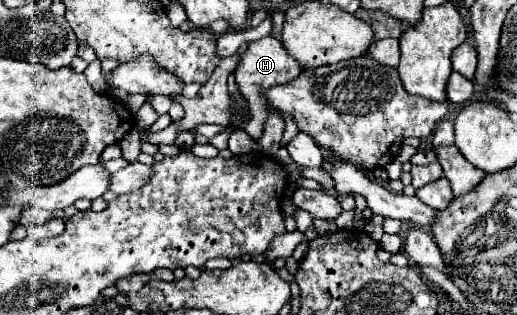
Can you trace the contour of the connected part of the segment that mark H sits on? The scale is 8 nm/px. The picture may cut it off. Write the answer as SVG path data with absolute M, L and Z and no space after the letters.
M266 36L256 42L250 42L248 50L240 58L234 78L238 84L238 92L244 96L244 100L248 102L248 108L252 112L252 122L246 122L246 132L250 134L252 140L258 140L262 136L262 126L266 124L266 114L270 114L270 110L272 110L270 102L266 102L266 96L260 96L260 92L268 90L272 86L278 86L278 84L286 84L286 82L294 80L300 72L302 72L300 64L284 50L282 42L276 40L274 36Z

